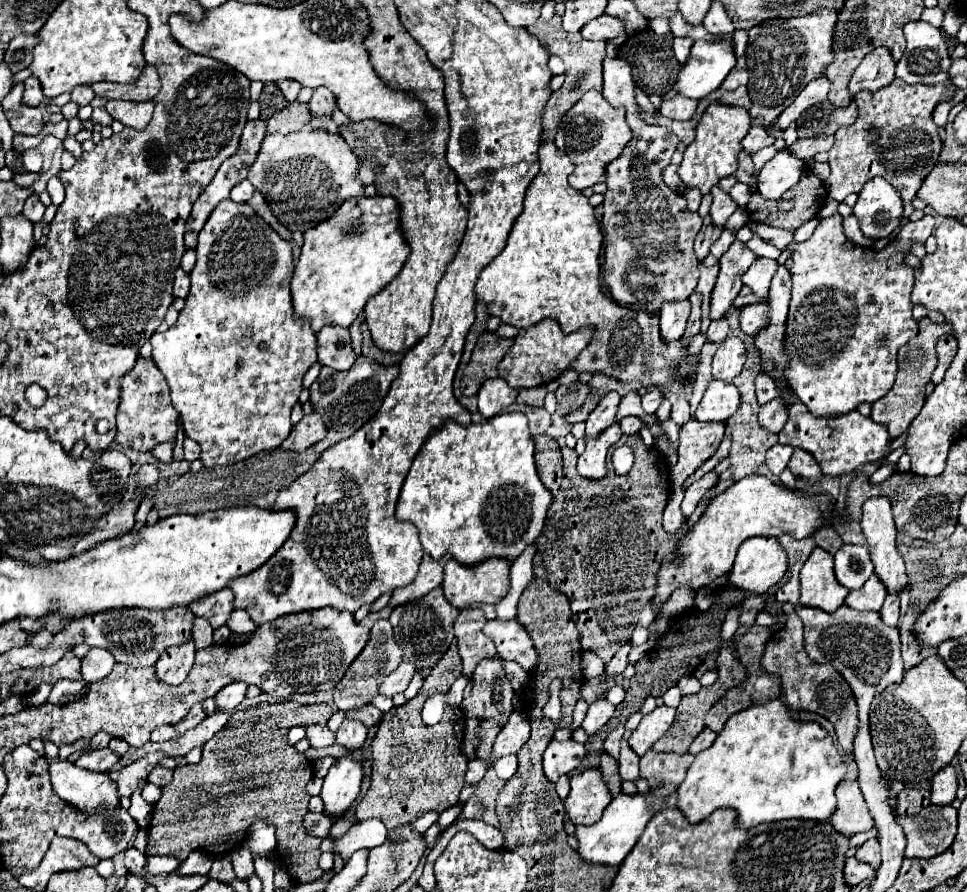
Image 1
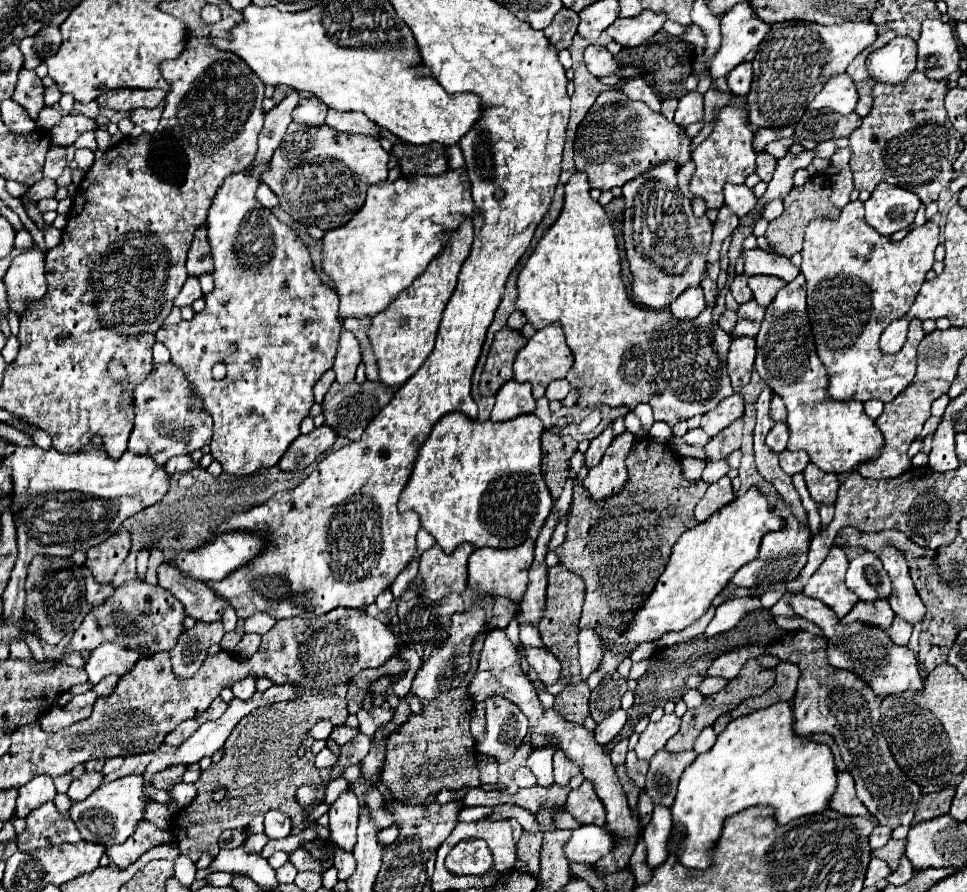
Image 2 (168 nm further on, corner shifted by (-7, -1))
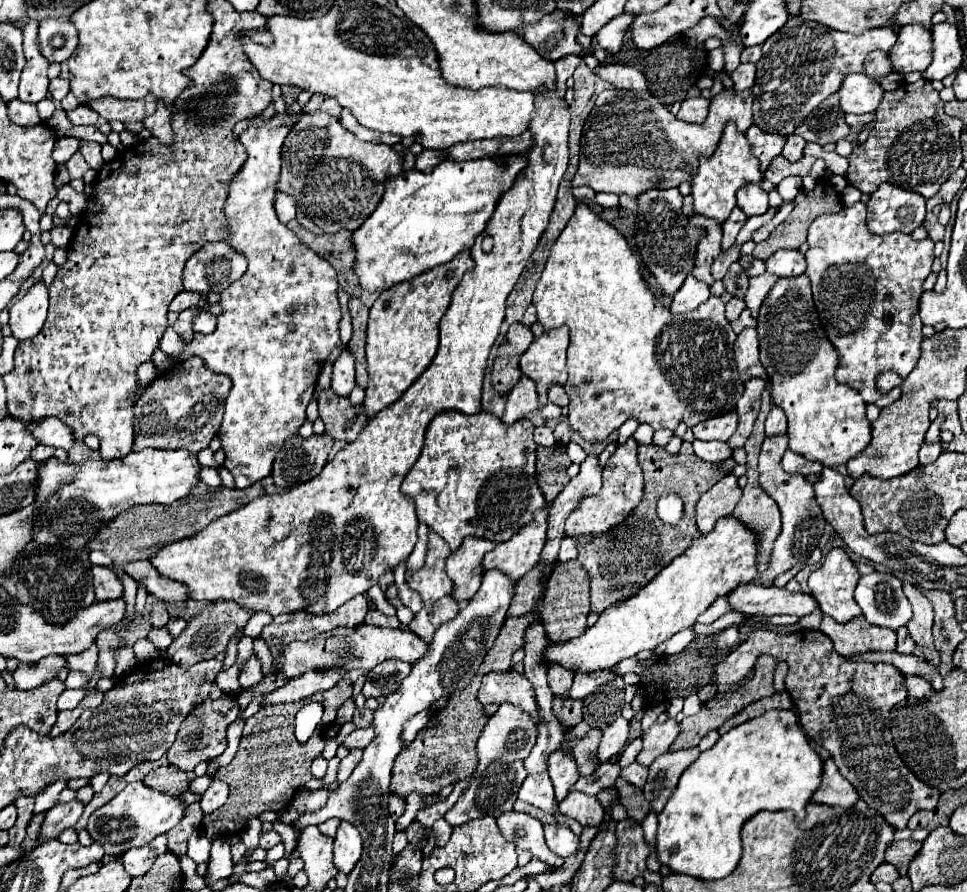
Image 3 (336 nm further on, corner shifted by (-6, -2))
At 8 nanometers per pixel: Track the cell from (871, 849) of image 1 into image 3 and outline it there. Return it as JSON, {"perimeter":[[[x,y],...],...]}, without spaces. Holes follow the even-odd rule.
{"perimeter":[[[896,841],[888,851],[886,851],[886,861],[892,863],[900,875],[906,875],[908,873],[908,865],[910,861],[918,855],[922,843],[920,841]]]}

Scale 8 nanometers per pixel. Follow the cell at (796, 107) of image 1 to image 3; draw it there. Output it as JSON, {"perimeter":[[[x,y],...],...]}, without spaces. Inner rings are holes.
{"perimeter":[[[856,73],[846,77],[842,83],[840,93],[840,105],[846,113],[872,113],[876,115],[876,109],[884,97],[884,89],[878,81],[864,73]]]}

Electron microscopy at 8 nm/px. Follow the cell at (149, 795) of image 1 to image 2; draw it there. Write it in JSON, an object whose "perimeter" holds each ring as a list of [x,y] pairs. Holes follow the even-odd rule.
{"perimeter":[[[179,782],[177,786],[173,786],[171,790],[167,790],[169,794],[169,800],[175,802],[177,806],[187,806],[191,804],[191,800],[195,798],[195,786],[193,784],[185,784],[185,782]]]}

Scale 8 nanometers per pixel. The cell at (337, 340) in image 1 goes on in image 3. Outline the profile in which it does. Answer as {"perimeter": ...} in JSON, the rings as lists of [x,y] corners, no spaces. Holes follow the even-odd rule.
{"perimeter":[[[344,349],[332,365],[332,391],[340,397],[348,397],[354,385],[354,357],[348,349]]]}

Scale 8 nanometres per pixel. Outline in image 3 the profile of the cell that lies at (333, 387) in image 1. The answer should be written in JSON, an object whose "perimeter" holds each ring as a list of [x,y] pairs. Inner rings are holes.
{"perimeter":[[[332,389],[322,391],[316,401],[320,409],[320,419],[324,421],[326,433],[332,439],[350,443],[368,423],[364,407],[354,409],[346,397],[338,397]]]}

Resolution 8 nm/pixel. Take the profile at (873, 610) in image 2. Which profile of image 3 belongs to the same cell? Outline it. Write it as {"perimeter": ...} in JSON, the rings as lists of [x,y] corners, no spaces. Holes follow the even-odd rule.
{"perimeter":[[[860,615],[846,625],[836,623],[832,617],[824,617],[820,631],[834,641],[834,649],[848,655],[862,655],[870,651],[896,651],[896,633],[890,629],[874,629],[866,625],[866,619]]]}

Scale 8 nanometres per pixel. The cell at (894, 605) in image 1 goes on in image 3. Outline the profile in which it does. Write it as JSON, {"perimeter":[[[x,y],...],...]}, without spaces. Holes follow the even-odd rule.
{"perimeter":[[[898,629],[898,647],[896,647],[896,651],[902,653],[902,655],[910,655],[914,649],[916,649],[916,643],[912,641],[908,629]]]}

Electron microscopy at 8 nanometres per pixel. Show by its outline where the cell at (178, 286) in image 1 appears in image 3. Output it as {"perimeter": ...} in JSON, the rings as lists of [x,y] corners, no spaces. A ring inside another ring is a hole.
{"perimeter":[[[182,291],[172,303],[170,303],[170,311],[172,313],[182,313],[184,309],[188,309],[188,307],[194,307],[196,303],[198,303],[198,293],[186,293],[186,291]]]}

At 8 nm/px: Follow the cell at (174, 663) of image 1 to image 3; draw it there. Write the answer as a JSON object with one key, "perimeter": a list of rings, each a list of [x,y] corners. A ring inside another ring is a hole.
{"perimeter":[[[214,601],[210,603],[206,609],[202,609],[198,615],[194,615],[186,629],[182,631],[182,635],[178,639],[172,641],[172,645],[168,647],[168,659],[180,667],[192,667],[198,661],[204,659],[214,659],[220,653],[226,651],[232,635],[240,629],[246,627],[246,623],[250,621],[250,617],[254,615],[254,611],[250,609],[242,609],[238,603],[234,601]]]}

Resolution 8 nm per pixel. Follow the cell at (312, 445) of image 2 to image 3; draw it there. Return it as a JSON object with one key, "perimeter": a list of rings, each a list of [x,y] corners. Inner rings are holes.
{"perimeter":[[[328,433],[312,435],[308,439],[292,435],[276,453],[270,473],[274,485],[280,489],[290,489],[310,481],[328,463],[330,449],[332,437]]]}

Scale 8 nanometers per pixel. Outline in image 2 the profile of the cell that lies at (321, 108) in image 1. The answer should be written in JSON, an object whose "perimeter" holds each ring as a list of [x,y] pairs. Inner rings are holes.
{"perimeter":[[[329,108],[325,124],[339,132],[353,132],[353,134],[379,138],[379,128],[371,120],[367,120],[367,116],[363,116],[361,112],[341,112],[341,110]]]}

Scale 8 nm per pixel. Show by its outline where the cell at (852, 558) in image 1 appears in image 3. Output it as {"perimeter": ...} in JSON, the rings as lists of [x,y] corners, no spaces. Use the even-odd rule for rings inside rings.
{"perimeter":[[[870,573],[856,585],[856,603],[866,621],[898,631],[912,619],[912,607],[902,591],[902,581],[892,573]]]}

